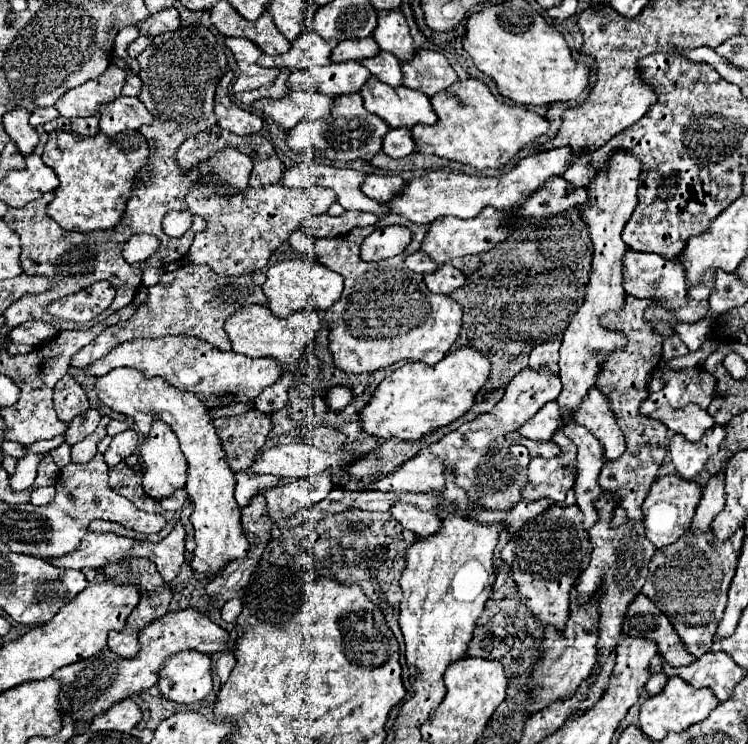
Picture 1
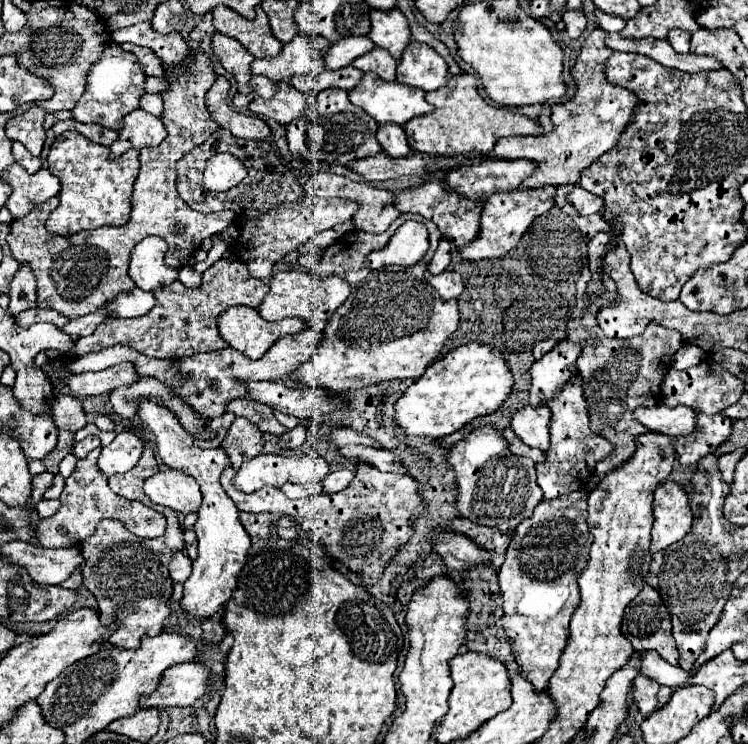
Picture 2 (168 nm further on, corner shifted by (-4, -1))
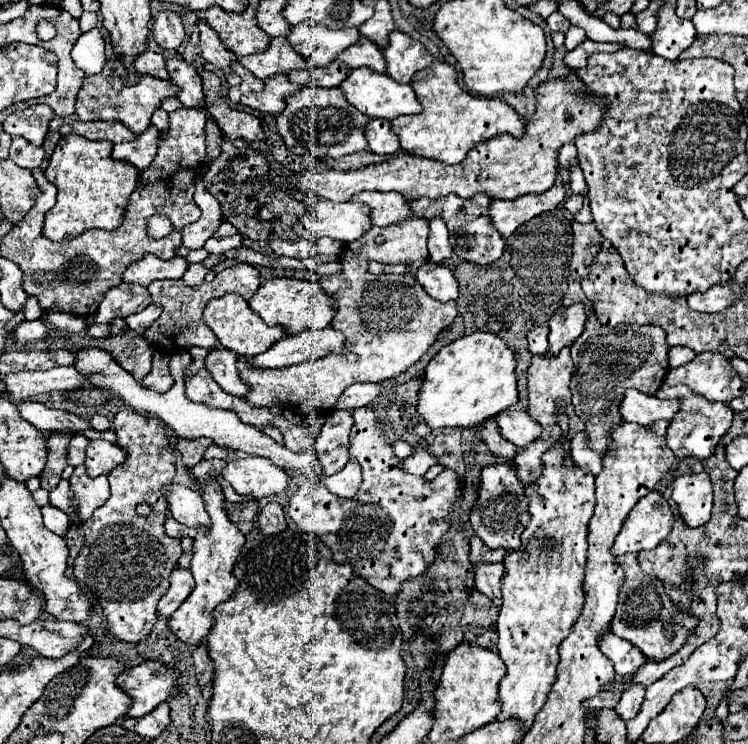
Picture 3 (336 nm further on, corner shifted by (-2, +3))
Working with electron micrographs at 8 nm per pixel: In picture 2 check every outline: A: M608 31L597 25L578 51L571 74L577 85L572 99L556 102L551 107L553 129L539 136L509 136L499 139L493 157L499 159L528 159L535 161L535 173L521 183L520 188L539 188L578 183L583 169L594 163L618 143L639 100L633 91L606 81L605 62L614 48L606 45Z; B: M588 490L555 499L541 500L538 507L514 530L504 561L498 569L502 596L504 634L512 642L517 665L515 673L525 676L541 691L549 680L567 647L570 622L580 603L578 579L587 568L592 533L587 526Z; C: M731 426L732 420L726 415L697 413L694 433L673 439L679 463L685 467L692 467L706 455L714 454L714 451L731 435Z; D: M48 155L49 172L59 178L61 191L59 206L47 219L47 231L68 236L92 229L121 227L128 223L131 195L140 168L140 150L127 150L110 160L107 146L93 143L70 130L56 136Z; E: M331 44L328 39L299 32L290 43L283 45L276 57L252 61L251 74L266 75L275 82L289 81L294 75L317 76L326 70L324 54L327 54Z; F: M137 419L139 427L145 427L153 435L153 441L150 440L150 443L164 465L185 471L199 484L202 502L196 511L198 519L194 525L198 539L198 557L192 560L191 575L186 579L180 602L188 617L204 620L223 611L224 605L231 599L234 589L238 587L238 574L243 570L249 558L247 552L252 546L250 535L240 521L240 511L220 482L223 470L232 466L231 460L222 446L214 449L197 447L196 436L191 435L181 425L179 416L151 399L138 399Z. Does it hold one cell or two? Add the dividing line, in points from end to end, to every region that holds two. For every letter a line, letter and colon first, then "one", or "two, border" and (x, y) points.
A: one
B: one
C: one
D: one
E: one
F: one

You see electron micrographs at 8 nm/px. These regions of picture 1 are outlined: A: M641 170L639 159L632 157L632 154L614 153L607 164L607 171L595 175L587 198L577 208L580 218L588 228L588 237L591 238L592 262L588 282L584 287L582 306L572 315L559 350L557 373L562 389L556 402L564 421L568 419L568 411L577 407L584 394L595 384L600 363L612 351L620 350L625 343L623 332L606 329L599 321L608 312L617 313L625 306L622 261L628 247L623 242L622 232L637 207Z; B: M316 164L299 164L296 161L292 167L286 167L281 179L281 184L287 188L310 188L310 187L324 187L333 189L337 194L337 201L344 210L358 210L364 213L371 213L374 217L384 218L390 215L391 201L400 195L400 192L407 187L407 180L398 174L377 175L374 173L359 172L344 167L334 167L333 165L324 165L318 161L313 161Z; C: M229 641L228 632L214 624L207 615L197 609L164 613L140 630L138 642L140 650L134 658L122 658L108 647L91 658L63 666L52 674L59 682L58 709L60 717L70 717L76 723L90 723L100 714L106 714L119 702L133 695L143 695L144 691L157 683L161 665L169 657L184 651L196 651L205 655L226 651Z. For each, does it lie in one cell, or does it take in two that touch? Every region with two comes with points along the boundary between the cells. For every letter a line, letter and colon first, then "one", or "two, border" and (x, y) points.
A: one
B: two, border (366, 174), (361, 184), (361, 190), (372, 199), (389, 203)
C: one

